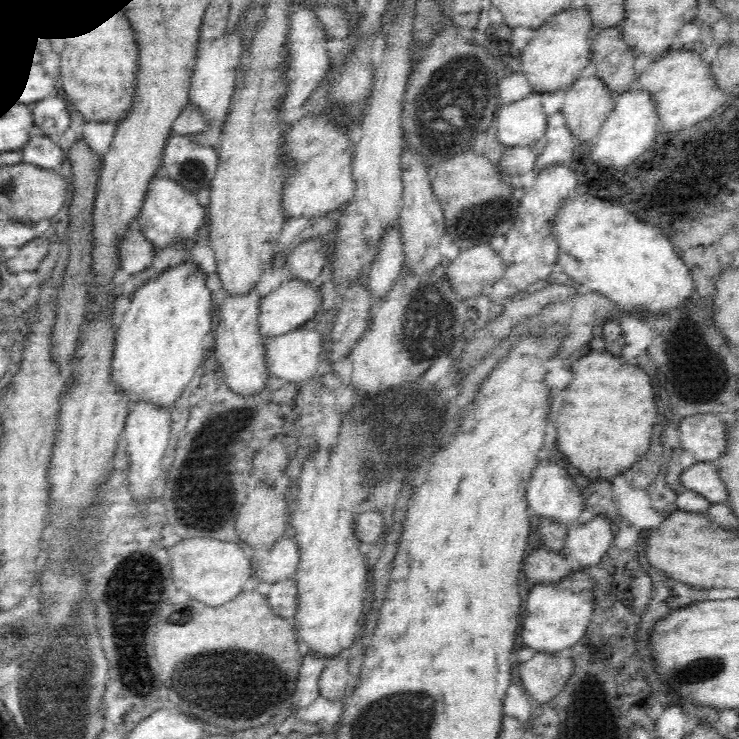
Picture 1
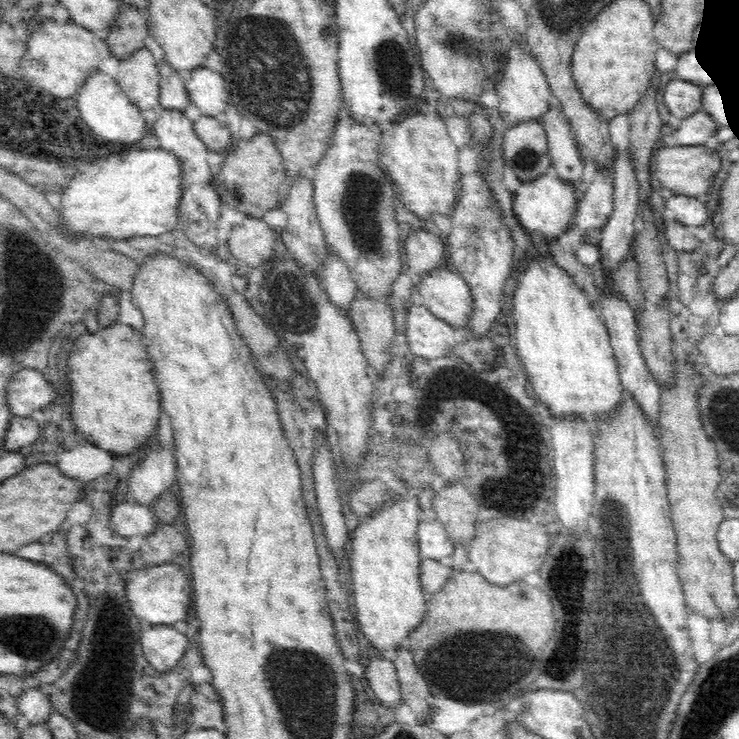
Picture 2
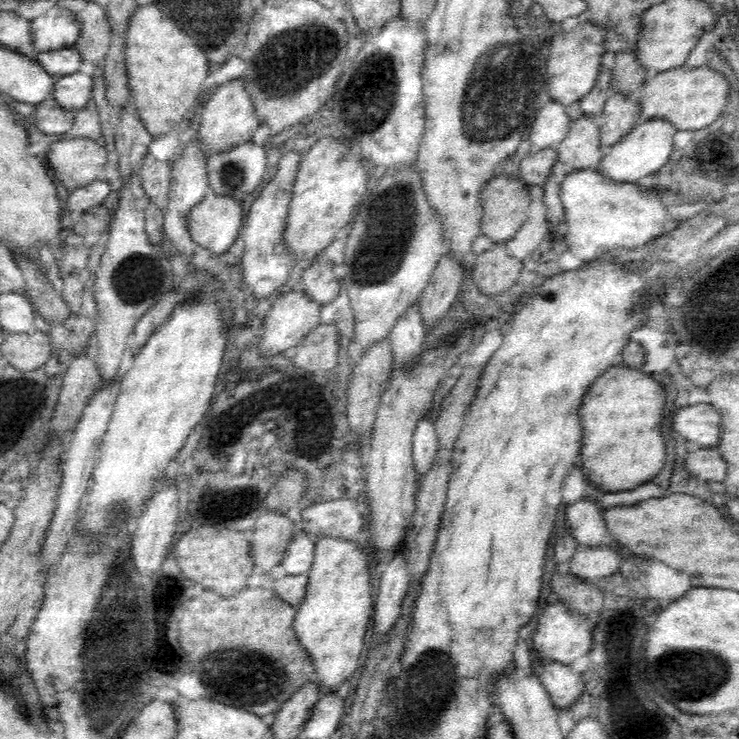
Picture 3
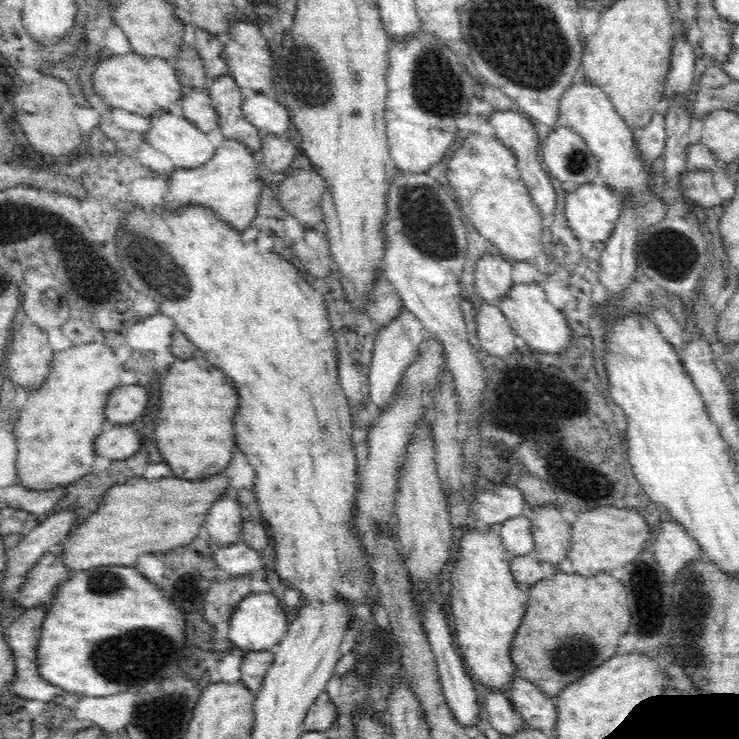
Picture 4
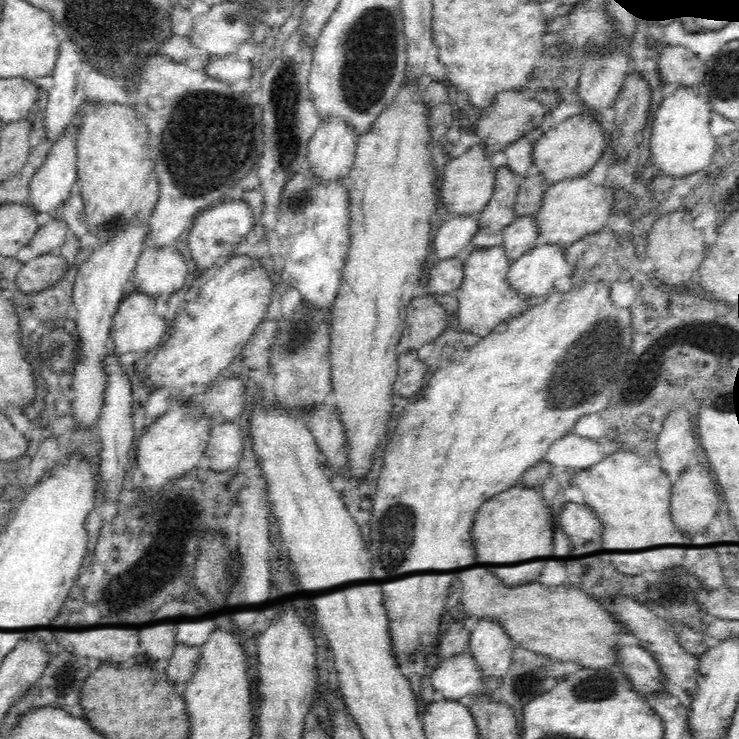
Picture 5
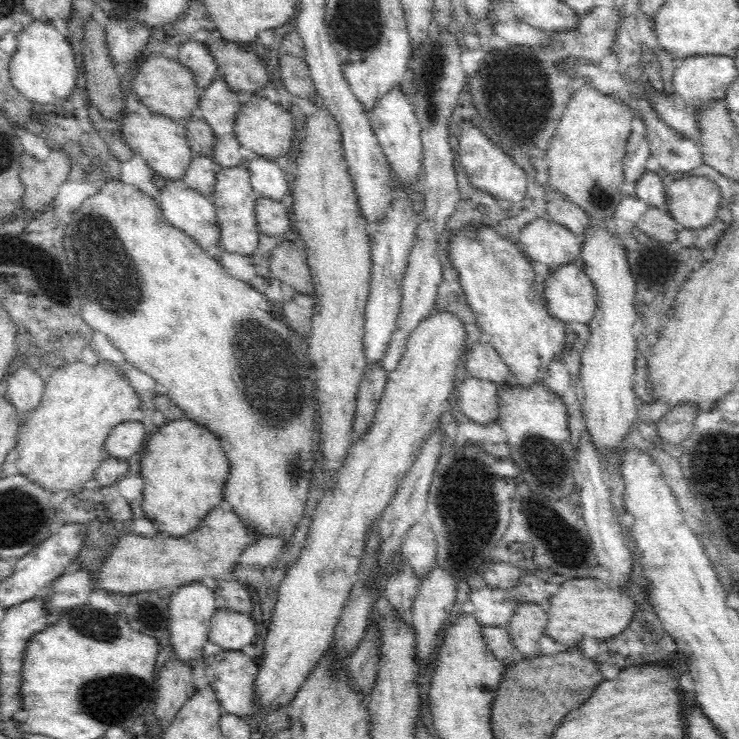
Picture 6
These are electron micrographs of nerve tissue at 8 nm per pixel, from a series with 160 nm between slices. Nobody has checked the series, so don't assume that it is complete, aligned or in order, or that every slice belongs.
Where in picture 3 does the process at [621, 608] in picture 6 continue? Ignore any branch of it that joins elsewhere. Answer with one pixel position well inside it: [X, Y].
[220, 561]

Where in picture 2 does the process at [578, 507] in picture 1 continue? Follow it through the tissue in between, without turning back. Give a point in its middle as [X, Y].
[156, 474]

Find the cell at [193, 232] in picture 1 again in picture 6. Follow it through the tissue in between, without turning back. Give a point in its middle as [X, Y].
[568, 294]

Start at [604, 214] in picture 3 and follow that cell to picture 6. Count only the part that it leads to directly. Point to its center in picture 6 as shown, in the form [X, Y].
[234, 198]

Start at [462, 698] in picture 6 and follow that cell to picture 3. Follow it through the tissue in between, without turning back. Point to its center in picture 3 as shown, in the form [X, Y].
[331, 624]

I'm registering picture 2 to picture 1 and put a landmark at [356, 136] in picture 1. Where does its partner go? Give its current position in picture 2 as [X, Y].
[365, 103]

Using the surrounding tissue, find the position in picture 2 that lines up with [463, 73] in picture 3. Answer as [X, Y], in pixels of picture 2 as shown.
[306, 57]

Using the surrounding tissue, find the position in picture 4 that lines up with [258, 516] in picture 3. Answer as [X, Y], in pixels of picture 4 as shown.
[550, 490]

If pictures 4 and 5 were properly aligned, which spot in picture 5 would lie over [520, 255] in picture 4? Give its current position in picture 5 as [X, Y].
[209, 356]

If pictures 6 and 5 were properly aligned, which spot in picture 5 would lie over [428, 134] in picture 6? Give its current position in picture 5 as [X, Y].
[285, 189]

